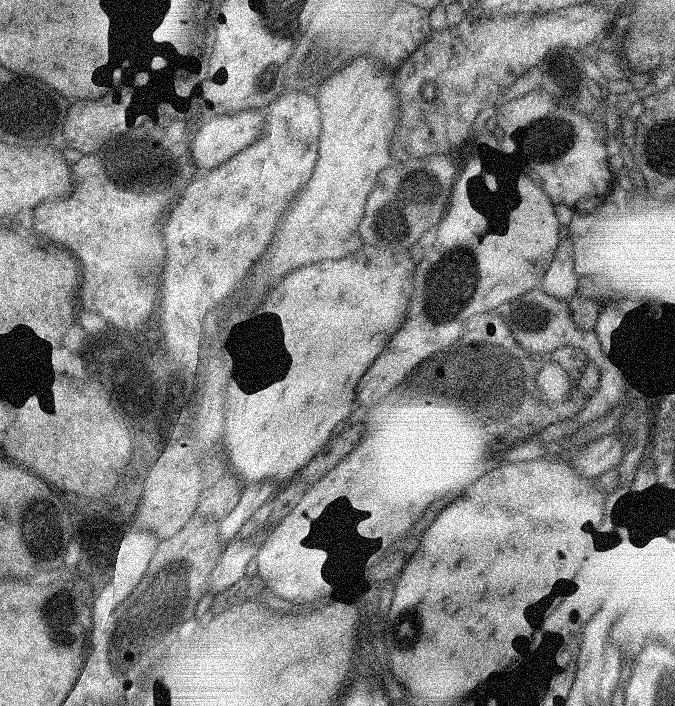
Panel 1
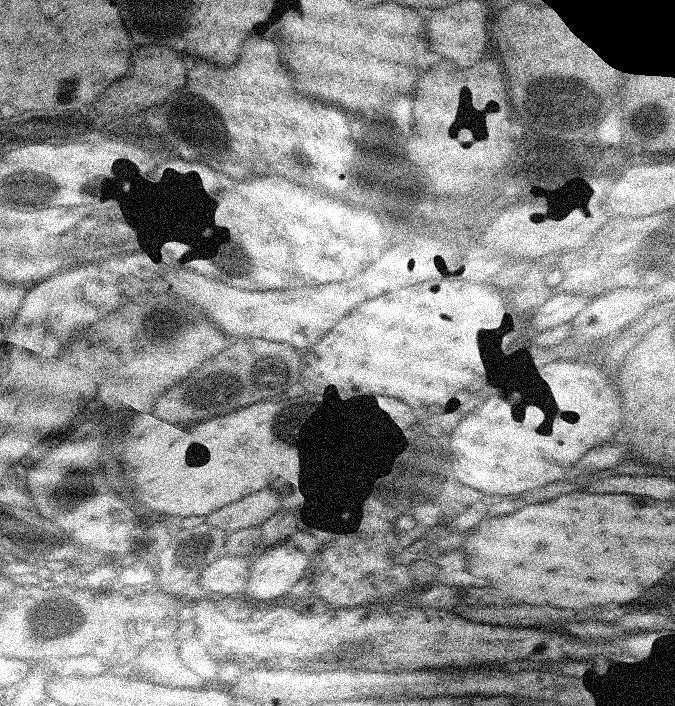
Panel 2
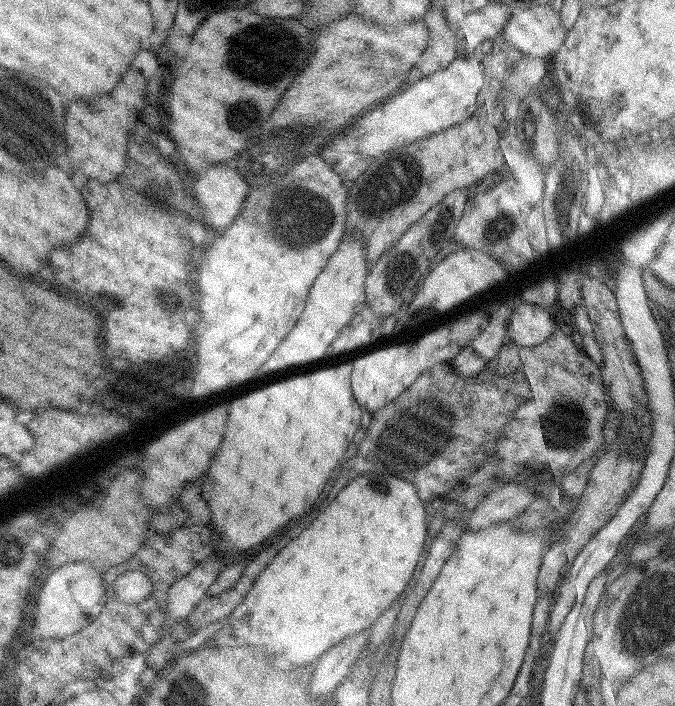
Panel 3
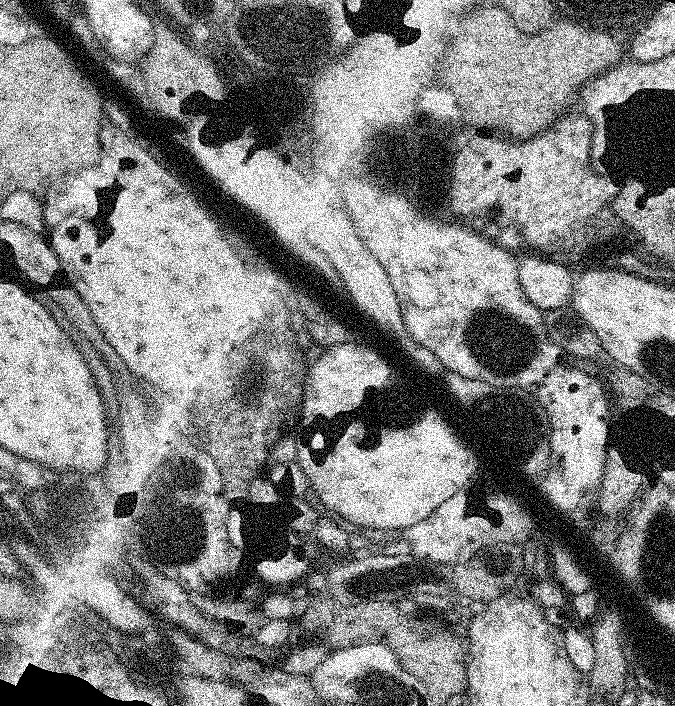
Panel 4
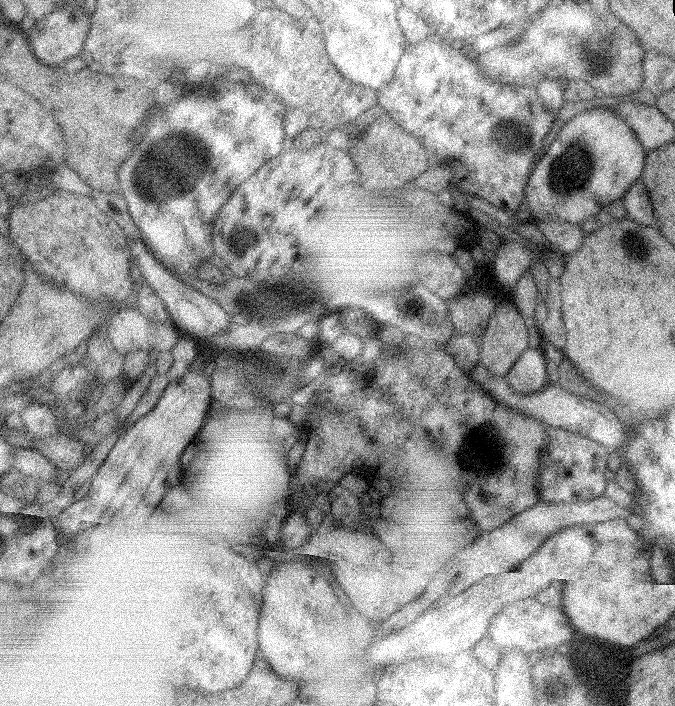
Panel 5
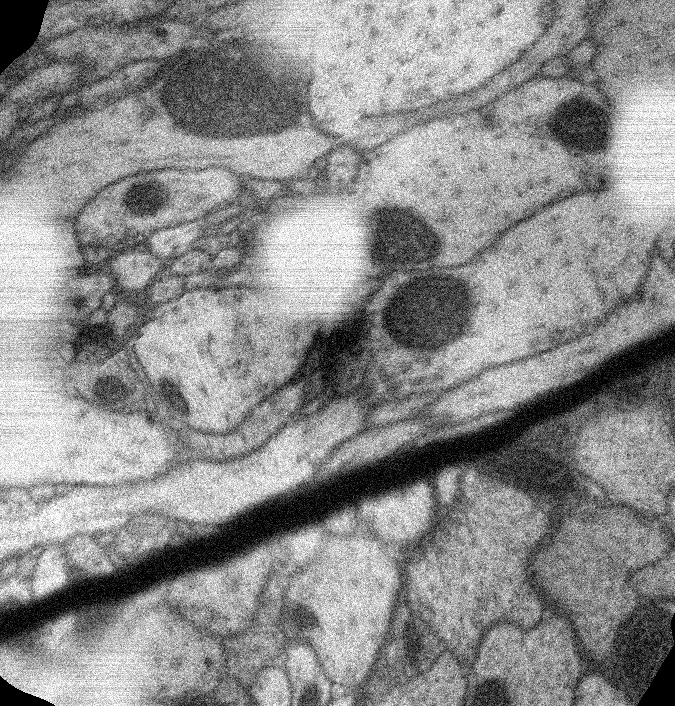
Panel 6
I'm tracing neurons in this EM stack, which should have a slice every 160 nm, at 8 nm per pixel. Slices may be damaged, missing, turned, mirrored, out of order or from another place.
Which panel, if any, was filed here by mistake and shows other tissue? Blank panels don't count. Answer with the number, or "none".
5

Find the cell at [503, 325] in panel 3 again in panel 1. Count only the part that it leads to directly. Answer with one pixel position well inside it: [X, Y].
[562, 279]

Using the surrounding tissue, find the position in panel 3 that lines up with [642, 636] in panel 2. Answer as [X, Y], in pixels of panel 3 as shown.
[550, 691]

